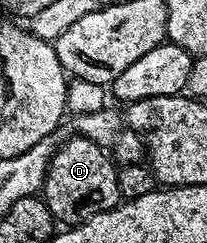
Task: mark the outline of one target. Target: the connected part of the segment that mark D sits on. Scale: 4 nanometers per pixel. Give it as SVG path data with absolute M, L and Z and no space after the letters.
M87 137L71 138L71 141L63 140L54 150L54 158L46 168L46 182L40 190L55 222L66 227L83 225L104 211L117 209L123 200L118 186L119 166L114 164L111 154L107 150L105 153L99 142L89 141Z

